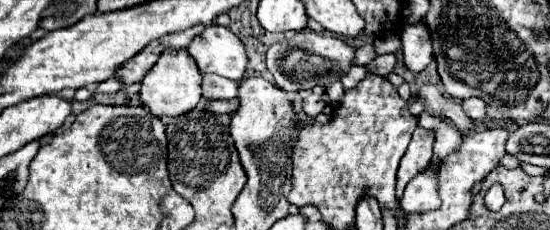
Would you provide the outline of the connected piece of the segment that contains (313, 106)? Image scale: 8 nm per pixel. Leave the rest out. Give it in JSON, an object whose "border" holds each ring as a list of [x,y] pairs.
{"border":[[[308,95],[306,99],[302,99],[302,111],[310,117],[316,117],[318,113],[324,111],[324,103],[322,101],[316,101],[316,95]]]}

